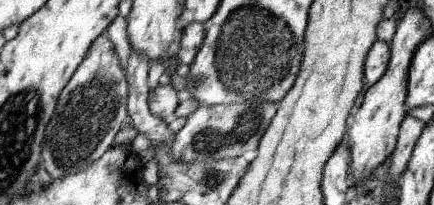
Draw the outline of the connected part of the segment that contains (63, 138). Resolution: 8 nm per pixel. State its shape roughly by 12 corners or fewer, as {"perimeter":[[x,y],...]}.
{"perimeter":[[115,44],[92,46],[46,126],[52,179],[114,144],[128,83]]}

